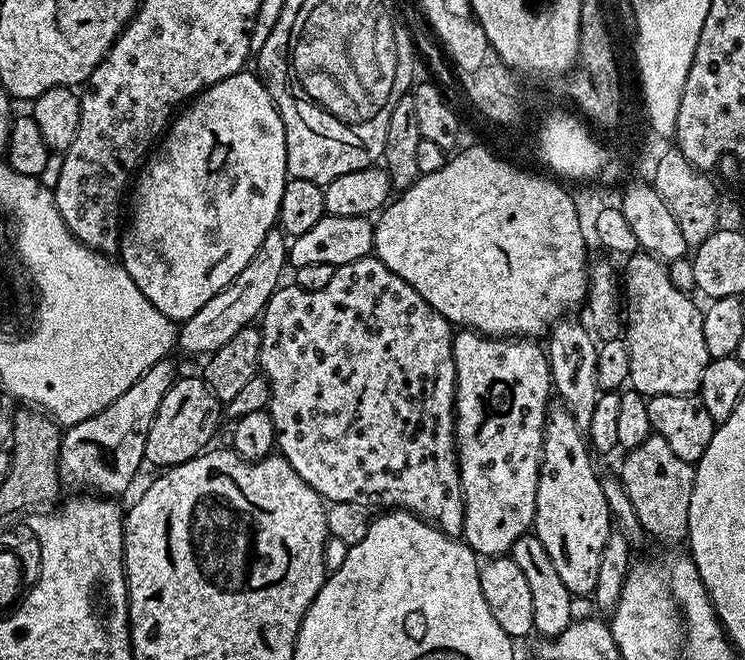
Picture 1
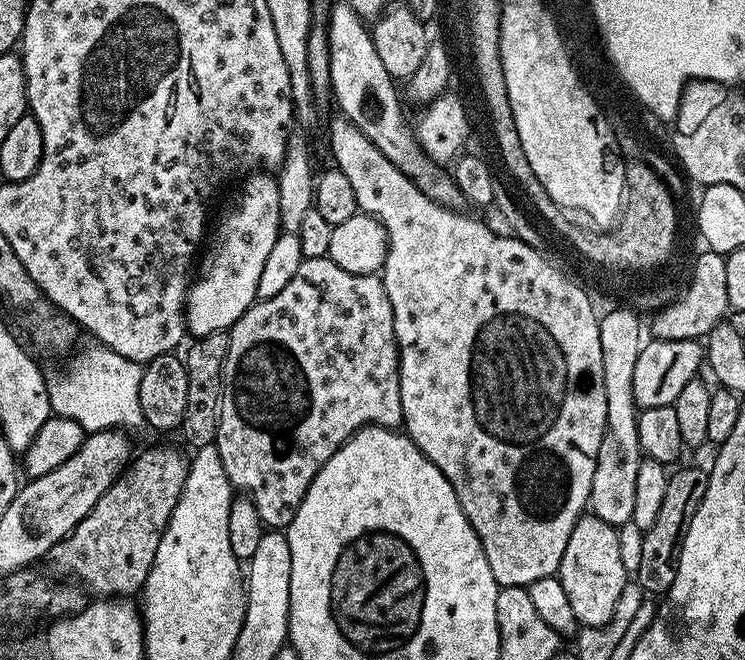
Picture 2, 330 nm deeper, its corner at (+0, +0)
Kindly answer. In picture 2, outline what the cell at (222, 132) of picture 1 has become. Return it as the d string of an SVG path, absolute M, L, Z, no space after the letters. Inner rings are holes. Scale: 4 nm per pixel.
M256 170L245 180L248 181L236 205L221 218L216 228L216 237L207 241L198 260L198 271L188 286L184 323L187 331L196 338L215 332L228 332L238 322L238 318L242 318L242 314L246 314L246 310L256 303L262 268L275 240L282 233L276 176L264 170Z

